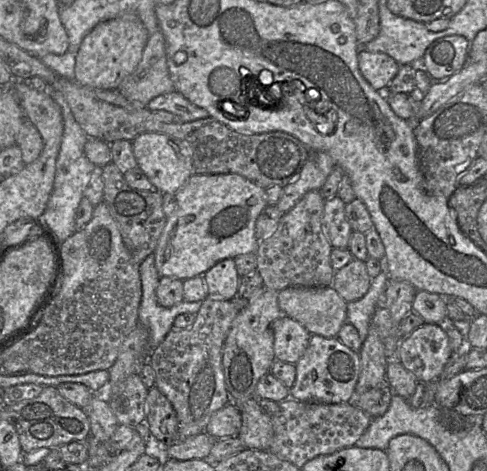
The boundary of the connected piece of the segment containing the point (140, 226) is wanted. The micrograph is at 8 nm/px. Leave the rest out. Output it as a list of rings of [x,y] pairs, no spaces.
[[[113,162],[102,168],[102,178],[104,181],[103,202],[115,220],[133,260],[140,264],[154,252],[166,223],[162,208],[162,193],[157,190],[138,190],[130,187]]]

